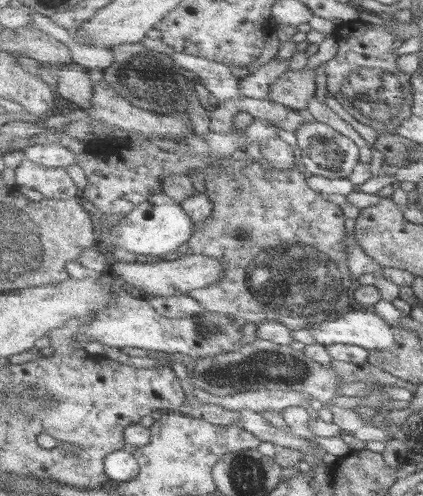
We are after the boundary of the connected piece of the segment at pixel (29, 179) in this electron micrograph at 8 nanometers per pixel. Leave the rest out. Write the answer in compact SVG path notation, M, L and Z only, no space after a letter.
M28 157L16 169L16 183L36 189L51 200L70 200L82 194L67 168L46 167Z

